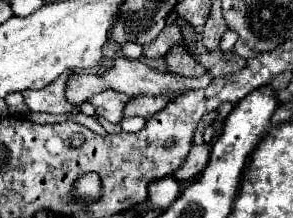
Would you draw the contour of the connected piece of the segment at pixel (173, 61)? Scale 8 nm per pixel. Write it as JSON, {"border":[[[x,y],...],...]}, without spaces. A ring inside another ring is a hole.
{"border":[[[177,44],[175,48],[171,48],[171,52],[167,52],[165,56],[167,68],[171,74],[179,74],[179,76],[201,76],[205,72],[203,64],[199,64],[185,46]]]}

